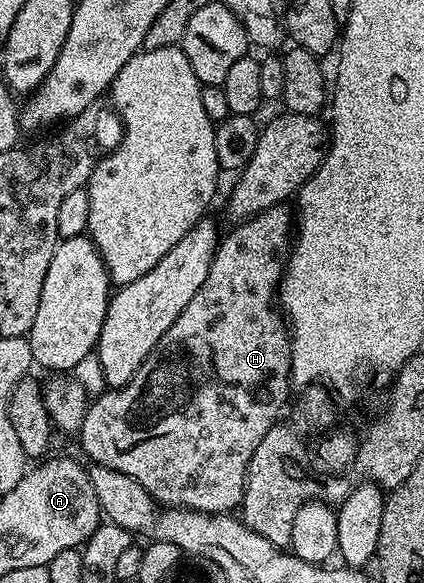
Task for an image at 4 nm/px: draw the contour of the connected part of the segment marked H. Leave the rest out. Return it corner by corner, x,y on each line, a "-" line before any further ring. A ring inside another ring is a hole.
286,204
274,205
268,209
260,209
256,217
248,217
240,220
239,225
231,234
224,236
219,242
217,251
213,255
213,263
209,267
209,275
205,275
205,283
201,283
200,289
197,291
197,295
193,295
193,299
189,299
189,303
185,307
185,311
181,311
181,315
177,315
177,323
173,323
173,327
169,327
169,331
165,331
165,335
161,335
161,339
157,343
157,347
149,355
149,359
145,359
145,363
141,363
139,370
133,375
133,379
129,379
129,383
118,387
108,388
108,393
103,393
99,398
92,400
87,407
87,414
79,432
77,434
77,440
83,447
84,451
88,453
92,458
90,459
94,464
104,465
109,467
113,471
121,471
121,475
129,475
129,479
137,479
137,483
141,483
141,487
145,487
145,491
151,498
158,501
160,506
163,507
178,507
181,509
190,509
192,513
225,513
230,514
232,511
238,510
243,503
243,488
245,487
245,475
249,471
249,459
253,459
253,451
257,451
257,446
261,444
261,439
265,439
265,431
269,431
280,420
279,412
283,409
283,400
287,397
287,392
293,389
293,382
291,379
291,334
289,332
289,326
282,314
277,311
276,302
273,298
276,296
279,281
283,277
283,270
285,268
285,262
289,256
289,246
293,241
293,213
287,210

